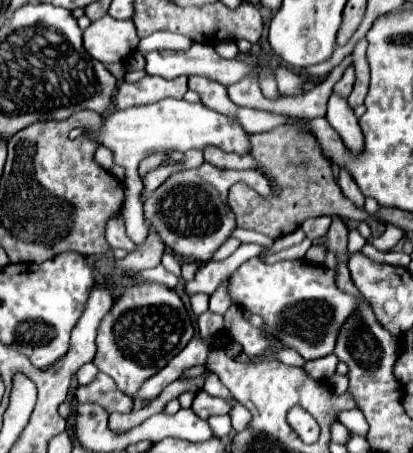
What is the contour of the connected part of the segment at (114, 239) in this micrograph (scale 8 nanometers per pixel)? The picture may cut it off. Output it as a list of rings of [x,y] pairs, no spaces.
[[[114,216],[106,228],[106,240],[112,248],[122,248],[126,252],[136,252],[138,246],[128,238],[126,228],[124,228],[124,218],[122,216]]]

